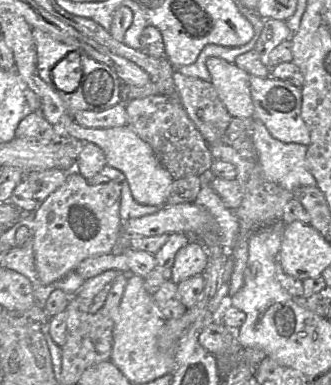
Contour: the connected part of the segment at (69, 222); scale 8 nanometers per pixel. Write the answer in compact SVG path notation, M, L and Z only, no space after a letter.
M72 170L66 181L39 203L33 218L33 252L35 268L42 284L51 284L63 278L88 257L107 254L114 249L121 234L120 193L120 184L116 182L94 185Z

